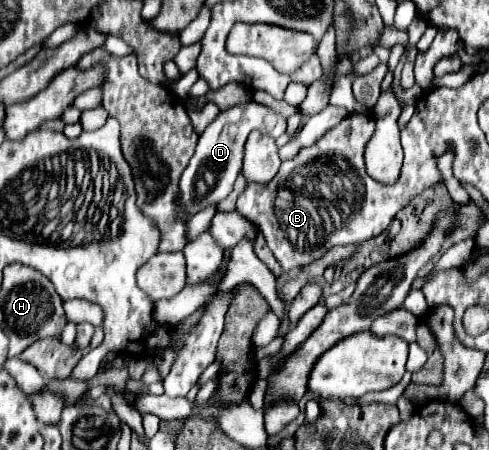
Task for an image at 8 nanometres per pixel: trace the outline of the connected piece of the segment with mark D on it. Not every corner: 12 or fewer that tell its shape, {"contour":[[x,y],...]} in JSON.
{"contour":[[257,102],[223,110],[181,176],[193,216],[229,196],[253,130],[283,116]]}

